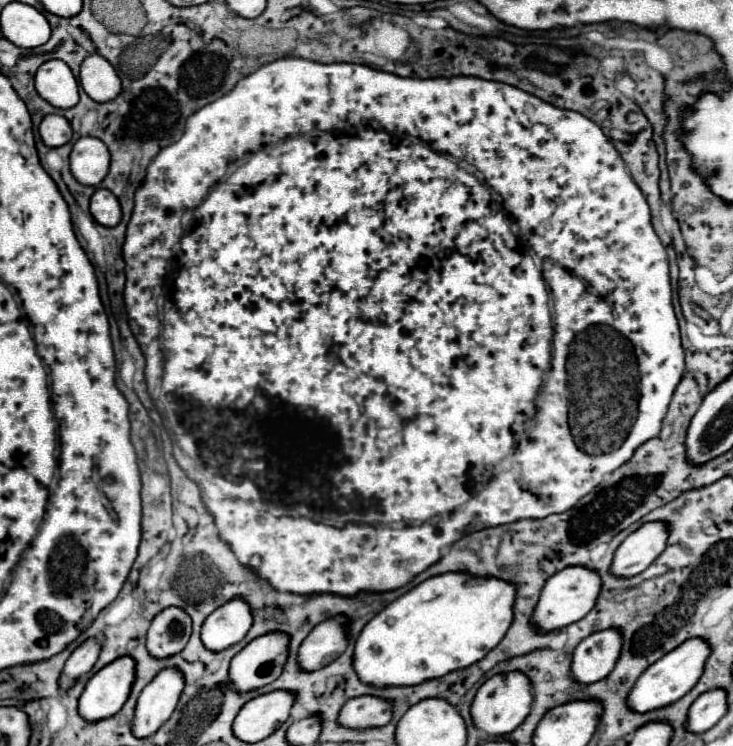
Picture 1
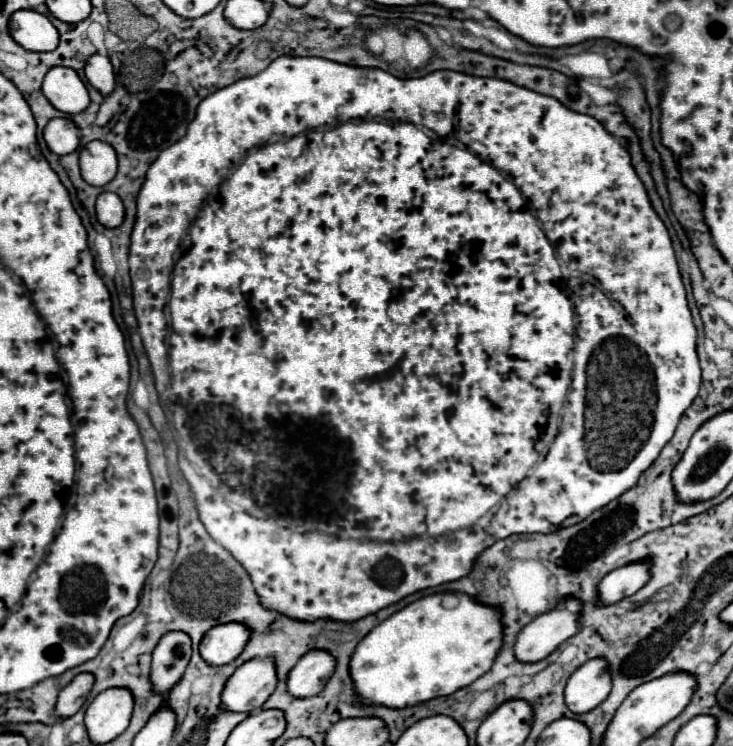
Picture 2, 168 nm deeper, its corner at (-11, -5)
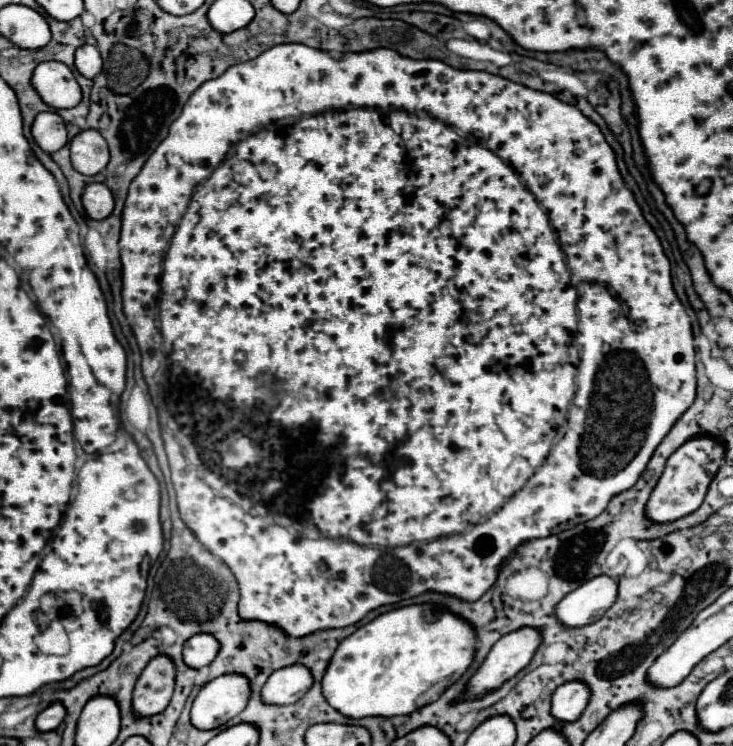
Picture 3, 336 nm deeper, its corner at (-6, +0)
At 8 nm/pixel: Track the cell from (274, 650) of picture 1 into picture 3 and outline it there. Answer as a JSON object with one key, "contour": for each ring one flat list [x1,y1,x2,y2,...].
{"contour":[[223,674,201,688,191,708,191,724,211,730,237,716,251,698,251,682,243,674]]}

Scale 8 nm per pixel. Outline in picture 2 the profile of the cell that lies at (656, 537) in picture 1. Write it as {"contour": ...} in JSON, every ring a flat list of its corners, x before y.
{"contour":[[630,563,624,567,618,567,610,571,600,583,598,583,598,601,596,605,608,607,614,605,630,595,634,595,640,587,644,587,650,579,650,563]]}

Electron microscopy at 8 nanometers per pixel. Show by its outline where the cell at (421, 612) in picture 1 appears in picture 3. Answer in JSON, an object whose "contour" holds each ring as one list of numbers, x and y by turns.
{"contour":[[409,604,389,610,347,636,323,678,327,702,349,718,389,718,431,704,455,684,475,658,475,628,449,610,431,614,429,608,429,604]]}

